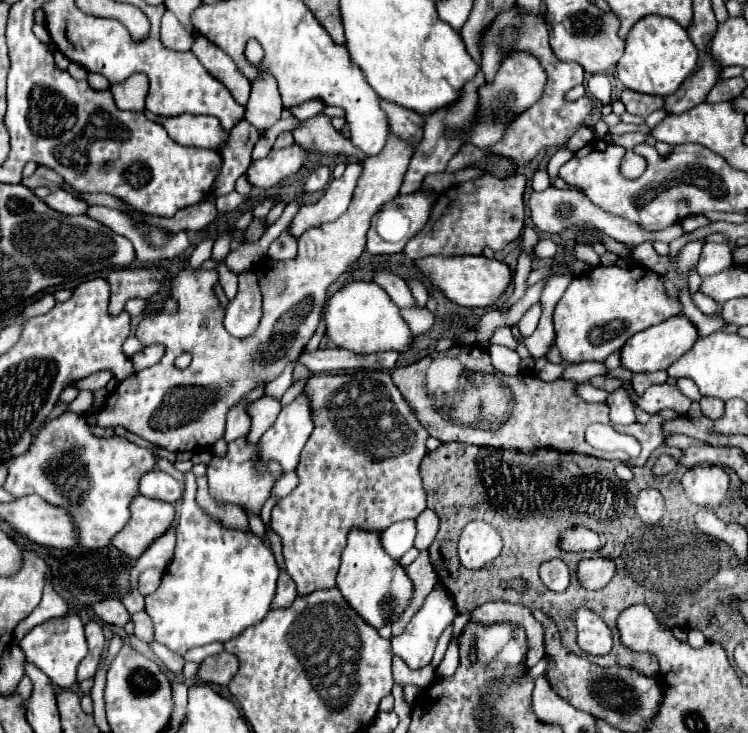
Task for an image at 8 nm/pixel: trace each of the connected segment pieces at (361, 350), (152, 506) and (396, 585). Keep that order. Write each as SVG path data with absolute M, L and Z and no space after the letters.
M353 281L347 283L343 289L339 289L327 305L325 323L327 323L327 335L337 347L349 349L359 355L381 353L381 351L407 353L413 349L415 343L409 325L401 319L401 309L389 299L389 295L377 283Z
M137 495L131 503L131 519L125 529L113 537L113 545L131 559L139 559L153 541L171 529L173 521L175 507L171 503Z
M353 527L349 531L347 547L341 557L341 569L337 575L337 587L349 599L349 605L375 629L381 629L387 623L395 623L413 599L413 581L407 577L405 567L399 565L385 549L381 547L379 531L365 531Z

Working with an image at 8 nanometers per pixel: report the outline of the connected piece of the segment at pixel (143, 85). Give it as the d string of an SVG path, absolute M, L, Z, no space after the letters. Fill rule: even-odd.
M131 75L125 83L111 85L111 93L115 103L123 111L145 111L145 97L147 97L149 79L141 75Z

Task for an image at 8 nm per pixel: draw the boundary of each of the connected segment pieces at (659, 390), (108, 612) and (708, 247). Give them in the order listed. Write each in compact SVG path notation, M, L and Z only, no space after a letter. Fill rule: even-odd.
M667 383L649 387L641 397L633 399L633 403L635 403L641 411L645 411L645 413L649 413L649 415L659 413L659 411L663 411L663 409L673 409L673 411L677 411L679 415L687 415L689 407L691 407L691 399L685 397L675 385L667 385Z
M109 597L109 599L93 605L93 611L103 623L109 623L115 627L125 627L127 623L131 623L129 611L125 609L125 605L117 597Z
M705 243L698 261L697 272L701 277L715 275L725 267L731 267L731 247L726 243Z

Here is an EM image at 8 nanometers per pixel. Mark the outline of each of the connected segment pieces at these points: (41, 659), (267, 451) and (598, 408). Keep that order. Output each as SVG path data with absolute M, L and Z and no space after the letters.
M65 615L49 619L33 627L21 641L19 647L25 651L27 661L41 669L57 687L71 689L77 683L77 665L87 655L87 641L79 615Z
M301 393L295 397L293 403L281 409L273 427L267 429L261 437L261 459L257 463L257 469L265 469L265 463L273 459L281 463L283 471L293 471L313 427L311 403L305 393Z
M471 345L471 347L451 347L445 353L437 353L437 355L449 355L449 357L457 357L463 365L463 383L461 383L461 423L451 421L447 417L443 417L433 401L429 399L427 387L425 387L425 371L429 367L429 363L433 361L435 355L429 355L413 365L407 367L399 367L393 371L393 383L399 387L399 391L405 395L405 399L409 399L409 405L415 409L417 417L421 419L421 425L431 433L431 437L439 439L441 443L451 443L451 441L459 441L459 443L467 443L467 445L477 445L477 447L495 447L495 449L507 449L507 451L531 451L531 449L557 449L561 453L581 453L581 455L595 455L595 449L587 445L585 441L585 429L587 425L593 423L603 423L603 419L609 419L609 407L607 403L585 403L583 399L579 399L575 393L571 393L571 381L551 381L545 383L541 379L537 379L535 375L521 375L521 377L507 377L501 375L501 371L495 371L491 365L491 357L487 353L485 347L479 345Z

